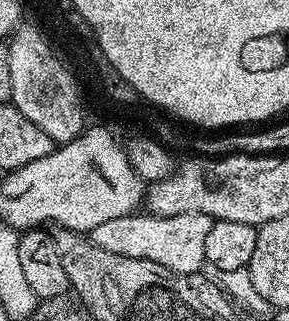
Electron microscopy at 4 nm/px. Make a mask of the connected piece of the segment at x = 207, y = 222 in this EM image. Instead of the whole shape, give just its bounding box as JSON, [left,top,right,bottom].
[90,211,212,273]

